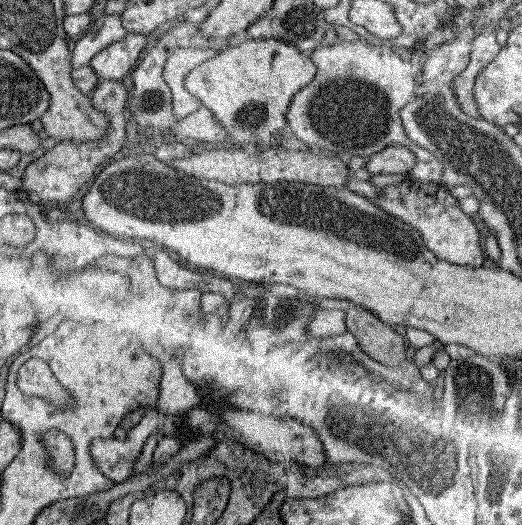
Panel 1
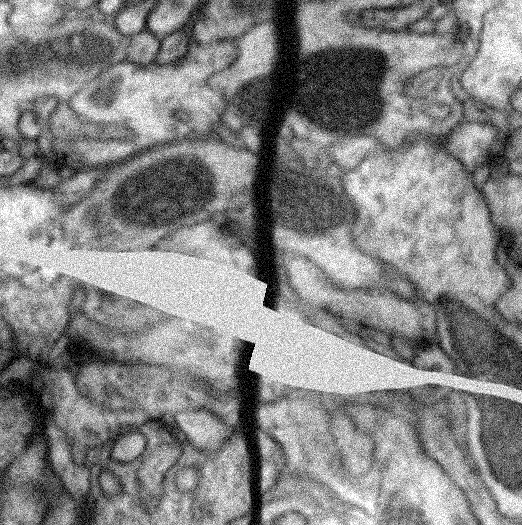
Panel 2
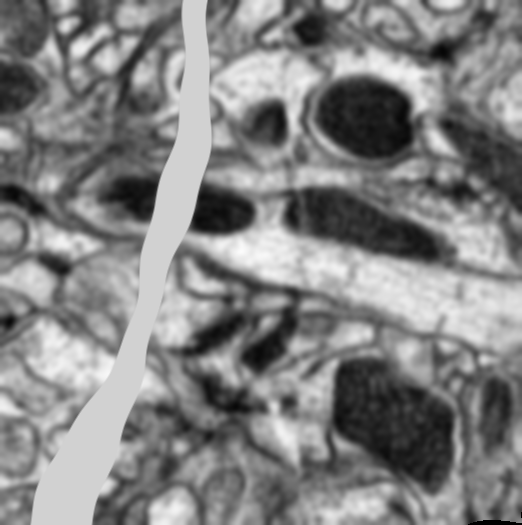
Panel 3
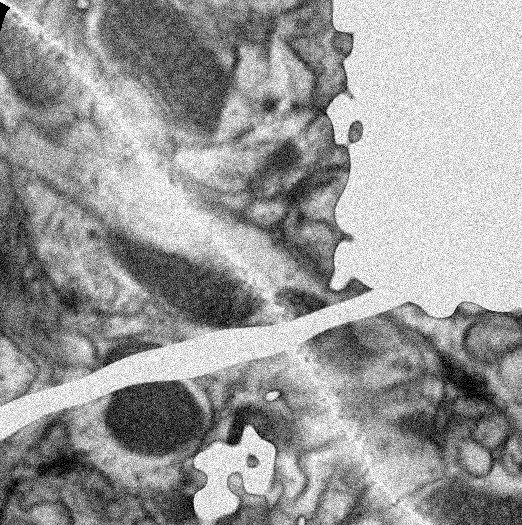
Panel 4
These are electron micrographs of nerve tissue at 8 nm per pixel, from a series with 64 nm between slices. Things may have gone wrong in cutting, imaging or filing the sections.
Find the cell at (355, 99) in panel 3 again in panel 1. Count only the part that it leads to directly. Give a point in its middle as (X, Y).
(353, 106)

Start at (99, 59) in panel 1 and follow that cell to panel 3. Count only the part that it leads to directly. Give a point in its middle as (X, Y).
(108, 60)

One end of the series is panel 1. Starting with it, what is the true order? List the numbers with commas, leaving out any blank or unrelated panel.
1, 3, 4, 2

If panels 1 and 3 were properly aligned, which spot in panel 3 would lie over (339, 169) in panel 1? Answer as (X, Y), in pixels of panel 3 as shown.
(366, 177)

